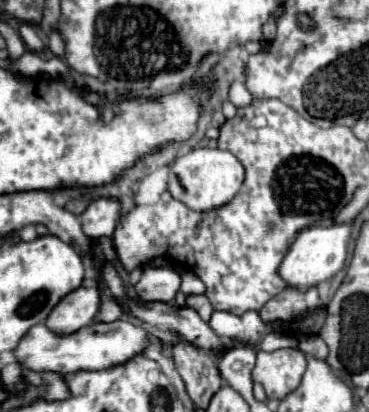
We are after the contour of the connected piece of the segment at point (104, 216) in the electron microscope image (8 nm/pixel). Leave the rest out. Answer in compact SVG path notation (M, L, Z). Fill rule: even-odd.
M116 197L96 199L80 215L80 223L82 223L84 233L94 239L104 237L104 235L112 235L116 223L118 223L118 217L120 217L120 209L122 209L122 203Z

